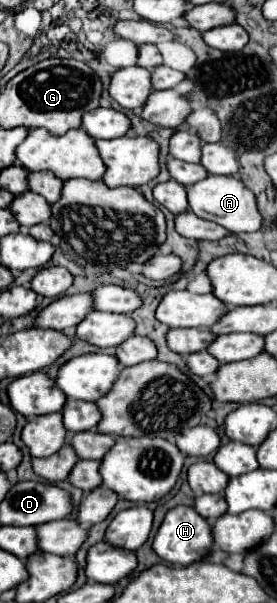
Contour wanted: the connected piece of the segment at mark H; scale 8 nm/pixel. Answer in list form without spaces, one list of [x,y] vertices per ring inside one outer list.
[[[177,505],[167,511],[163,523],[159,525],[155,537],[153,537],[153,551],[165,559],[171,565],[191,565],[195,561],[201,561],[213,547],[211,537],[211,525],[207,519],[203,519],[193,507]]]

